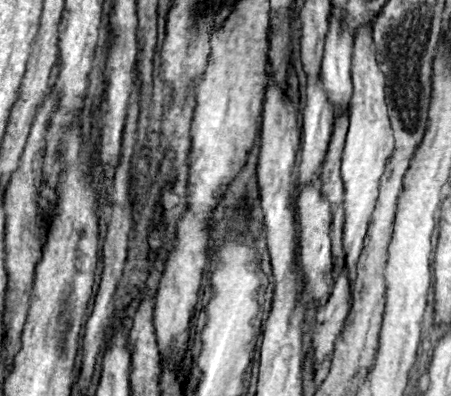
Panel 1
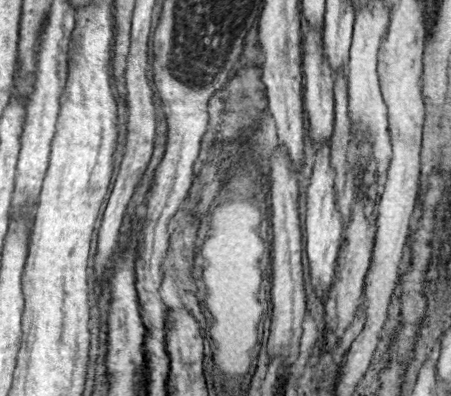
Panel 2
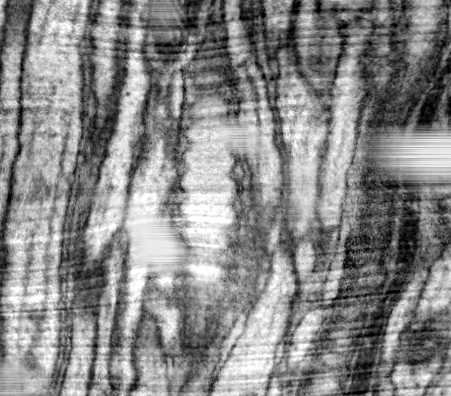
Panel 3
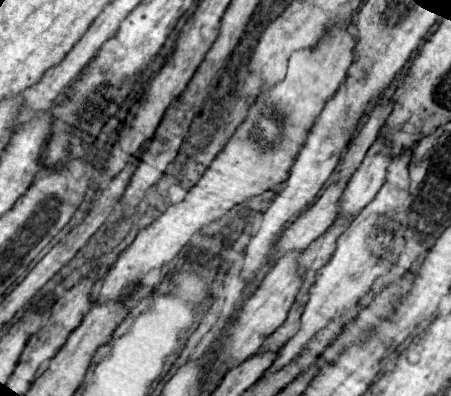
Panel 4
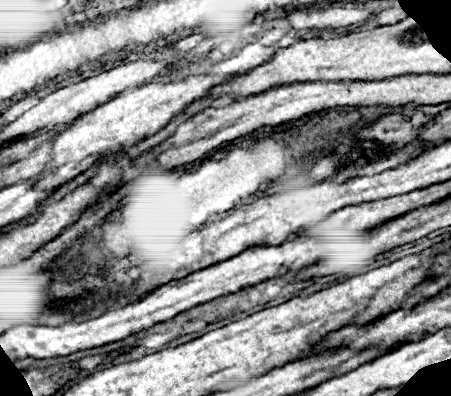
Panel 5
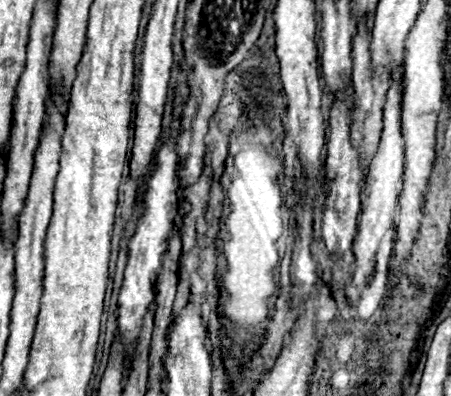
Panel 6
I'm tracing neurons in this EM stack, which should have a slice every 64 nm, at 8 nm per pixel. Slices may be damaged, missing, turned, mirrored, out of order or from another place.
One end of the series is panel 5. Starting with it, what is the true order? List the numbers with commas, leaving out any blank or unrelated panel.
5, 3, 6, 2, 1, 4

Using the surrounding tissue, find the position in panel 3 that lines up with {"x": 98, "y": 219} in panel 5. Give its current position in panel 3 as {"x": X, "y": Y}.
{"x": 231, "y": 47}

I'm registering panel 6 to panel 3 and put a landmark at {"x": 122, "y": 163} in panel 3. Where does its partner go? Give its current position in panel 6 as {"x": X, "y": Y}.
{"x": 169, "y": 172}

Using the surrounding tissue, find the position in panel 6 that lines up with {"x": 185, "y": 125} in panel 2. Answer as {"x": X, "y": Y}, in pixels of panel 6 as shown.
{"x": 198, "y": 98}

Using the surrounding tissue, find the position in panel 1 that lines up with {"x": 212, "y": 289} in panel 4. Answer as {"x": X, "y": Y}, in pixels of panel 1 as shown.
{"x": 254, "y": 270}

